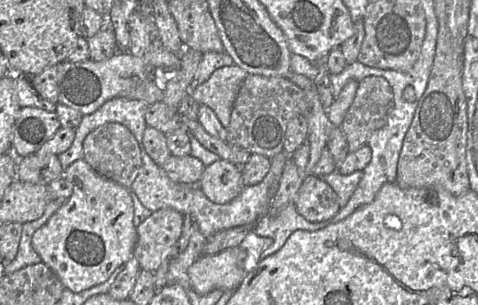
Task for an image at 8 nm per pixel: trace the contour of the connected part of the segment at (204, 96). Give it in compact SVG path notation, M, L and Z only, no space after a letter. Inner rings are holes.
M233 64L216 69L203 83L188 88L191 96L201 105L211 108L221 124L229 125L231 111L240 86L248 73Z

